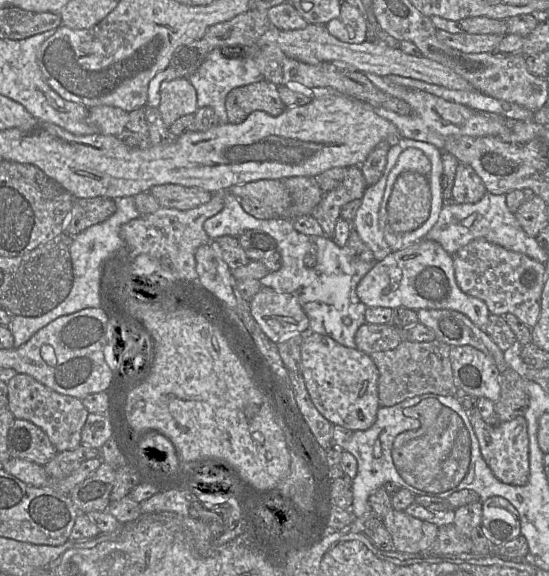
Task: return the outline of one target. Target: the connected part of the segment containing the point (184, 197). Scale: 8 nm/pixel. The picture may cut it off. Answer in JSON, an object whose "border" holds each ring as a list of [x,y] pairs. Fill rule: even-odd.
{"border":[[[177,184],[157,185],[149,191],[161,207],[188,210],[208,203],[213,194],[197,187],[185,187]]]}

